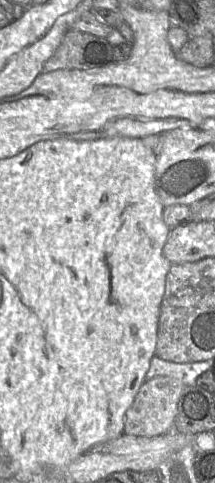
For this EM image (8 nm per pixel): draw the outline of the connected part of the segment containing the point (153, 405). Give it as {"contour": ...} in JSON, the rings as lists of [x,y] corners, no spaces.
{"contour":[[[157,376],[145,381],[126,411],[124,434],[155,437],[168,433],[174,427],[178,401],[186,387],[191,386],[185,386],[180,380],[168,376]]]}

